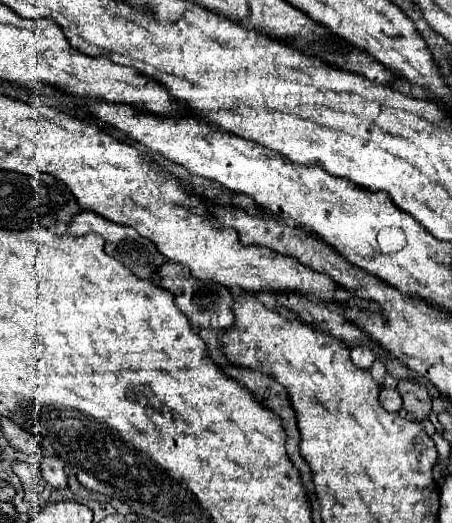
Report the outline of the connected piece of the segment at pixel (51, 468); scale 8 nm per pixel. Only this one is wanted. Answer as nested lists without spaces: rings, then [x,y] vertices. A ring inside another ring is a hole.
[[[44,455],[40,459],[40,467],[42,467],[42,473],[44,473],[44,481],[48,485],[52,485],[54,489],[64,489],[66,487],[64,465],[56,455]]]

